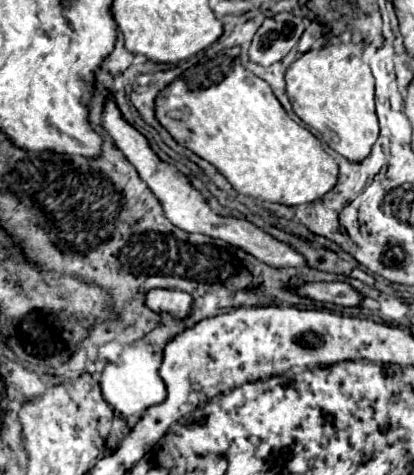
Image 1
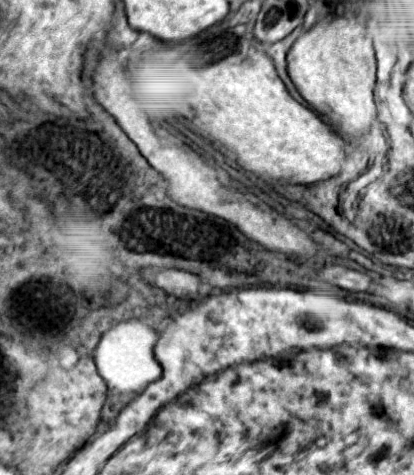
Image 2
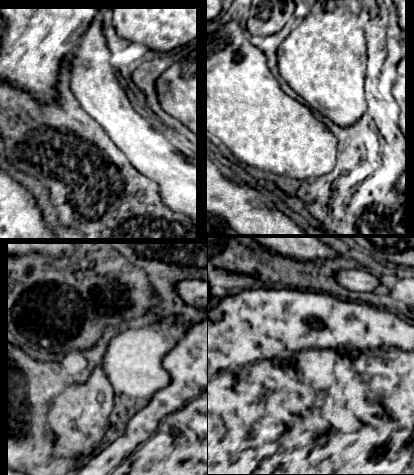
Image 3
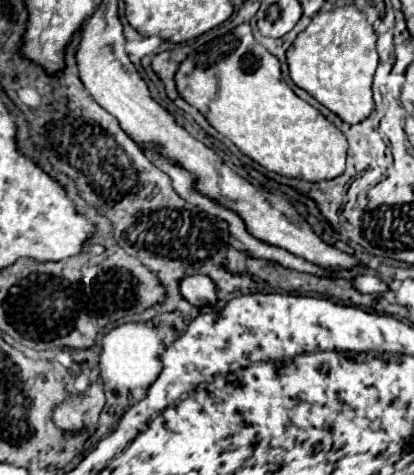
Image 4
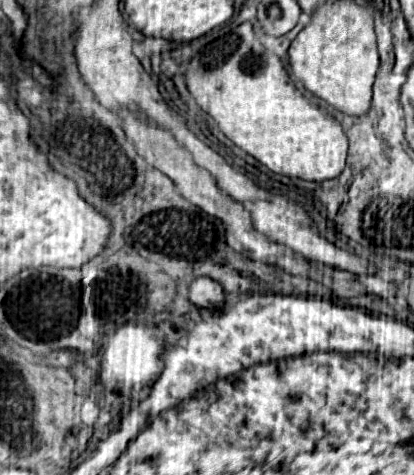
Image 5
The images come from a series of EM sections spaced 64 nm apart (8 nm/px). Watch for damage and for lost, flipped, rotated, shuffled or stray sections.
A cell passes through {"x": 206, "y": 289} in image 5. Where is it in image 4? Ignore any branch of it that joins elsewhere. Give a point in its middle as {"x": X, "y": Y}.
{"x": 201, "y": 290}

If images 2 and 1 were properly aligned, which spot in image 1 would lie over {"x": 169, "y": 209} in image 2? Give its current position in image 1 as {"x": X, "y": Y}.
{"x": 170, "y": 232}

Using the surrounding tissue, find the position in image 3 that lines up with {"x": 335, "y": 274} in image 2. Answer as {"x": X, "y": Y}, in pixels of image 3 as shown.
{"x": 336, "y": 273}

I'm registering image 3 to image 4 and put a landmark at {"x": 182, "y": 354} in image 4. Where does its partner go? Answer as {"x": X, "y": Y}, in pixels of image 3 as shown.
{"x": 189, "y": 360}

